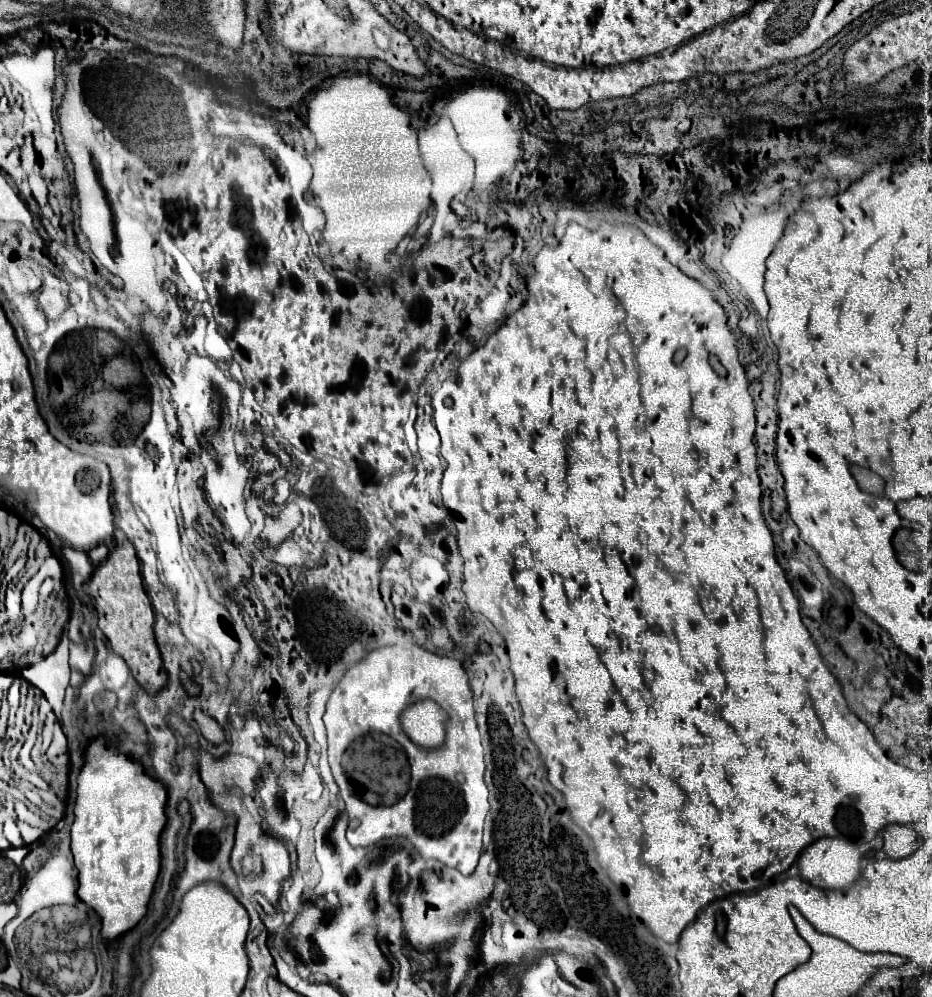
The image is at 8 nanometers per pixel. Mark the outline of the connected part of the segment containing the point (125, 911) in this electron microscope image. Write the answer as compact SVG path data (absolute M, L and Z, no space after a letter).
M102 738L90 742L86 764L78 776L72 854L78 868L78 896L98 912L106 940L128 932L146 914L160 870L158 840L166 824L164 806L162 782L150 778L138 762L116 748L104 746Z

